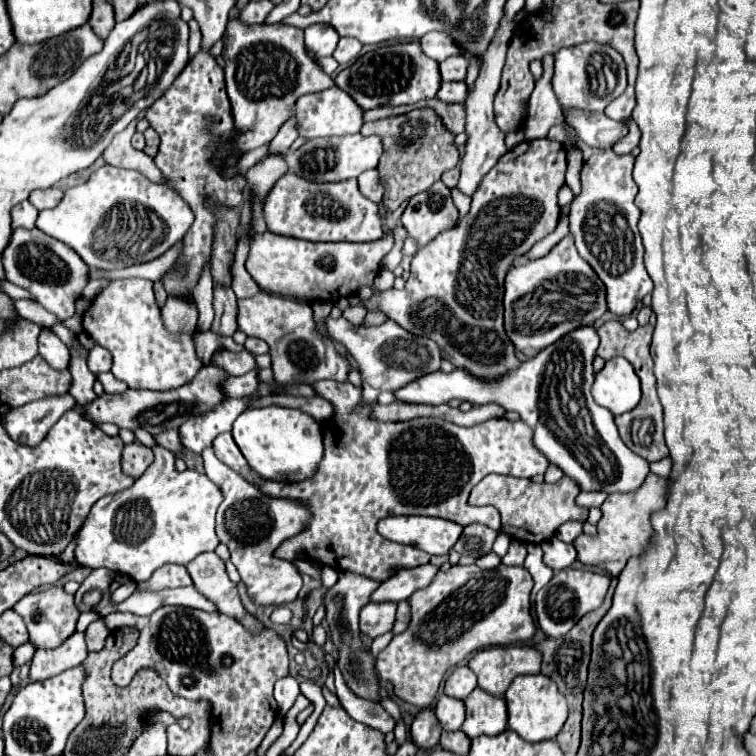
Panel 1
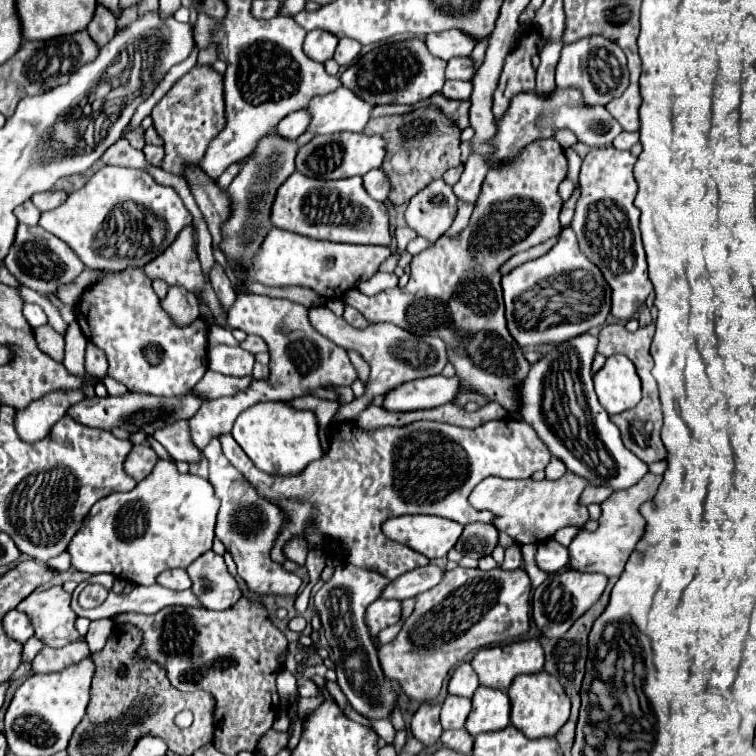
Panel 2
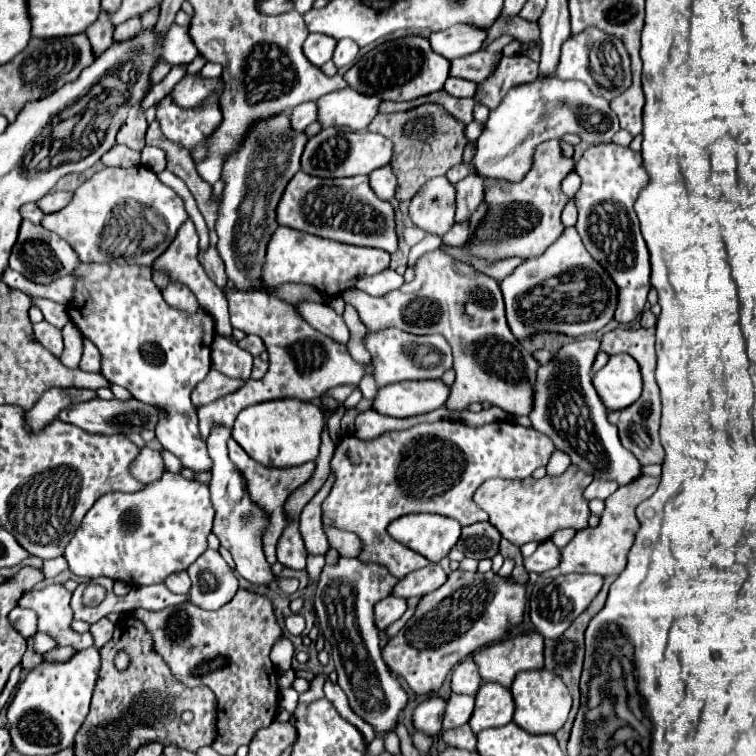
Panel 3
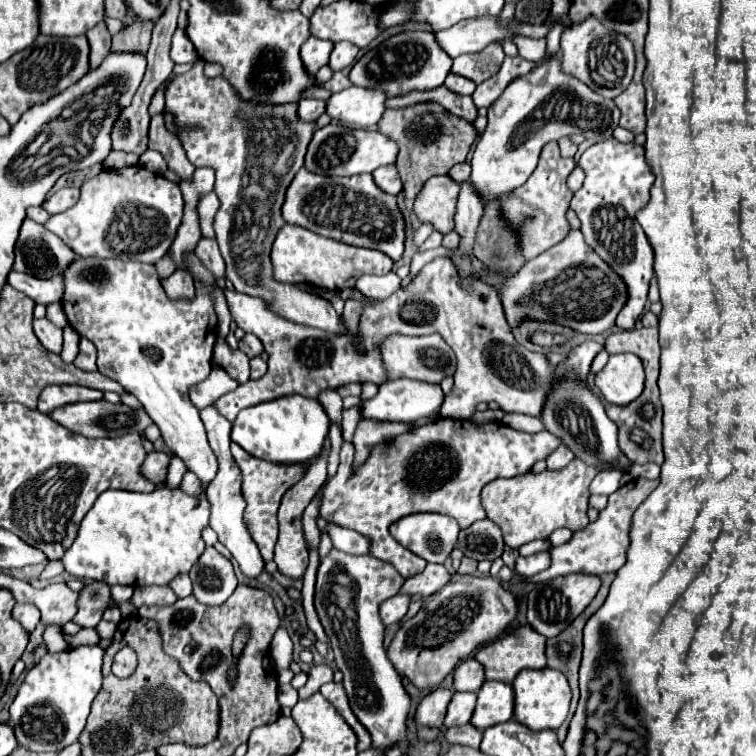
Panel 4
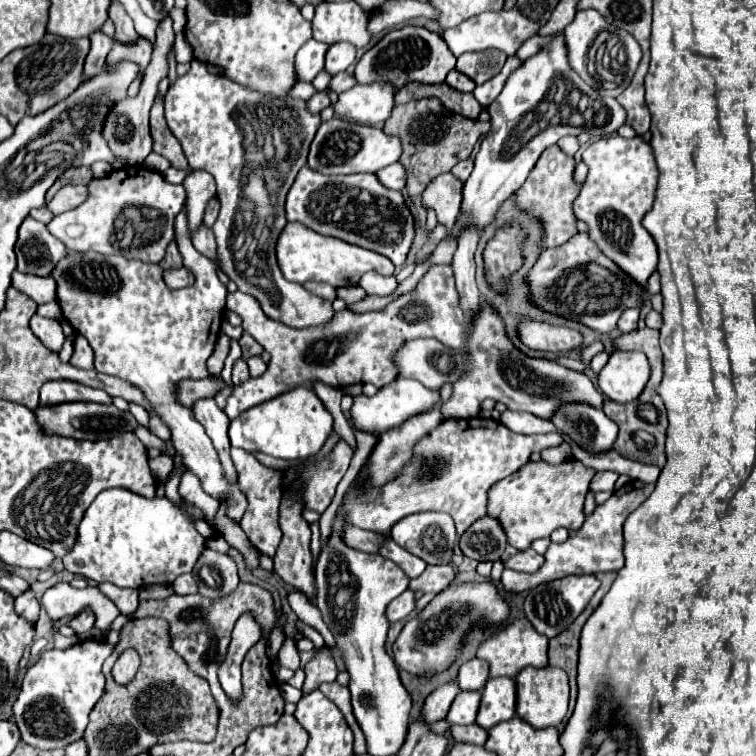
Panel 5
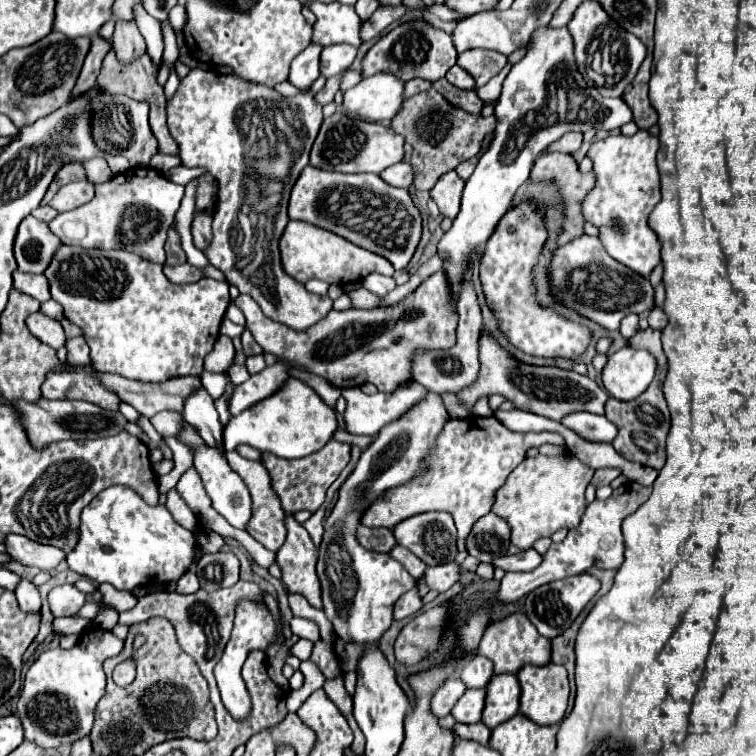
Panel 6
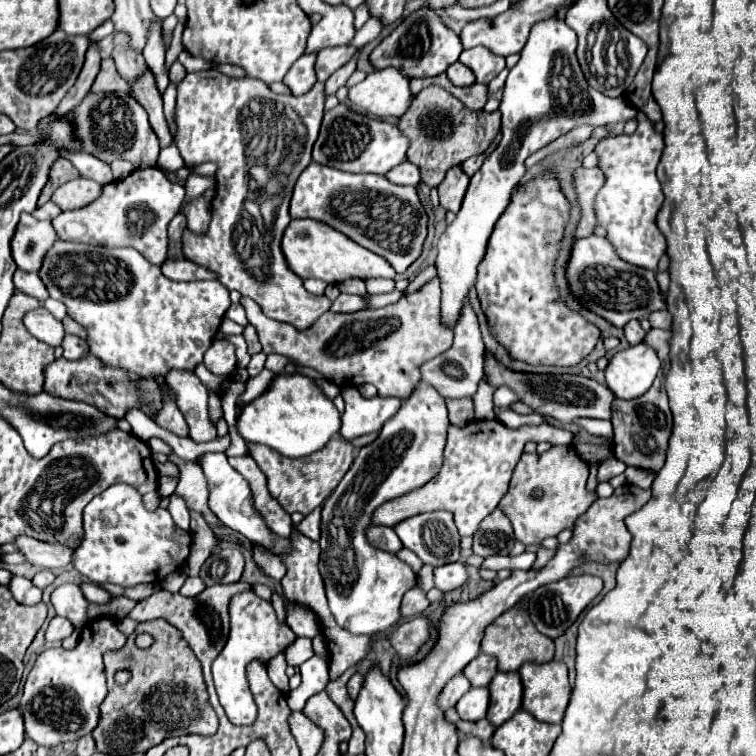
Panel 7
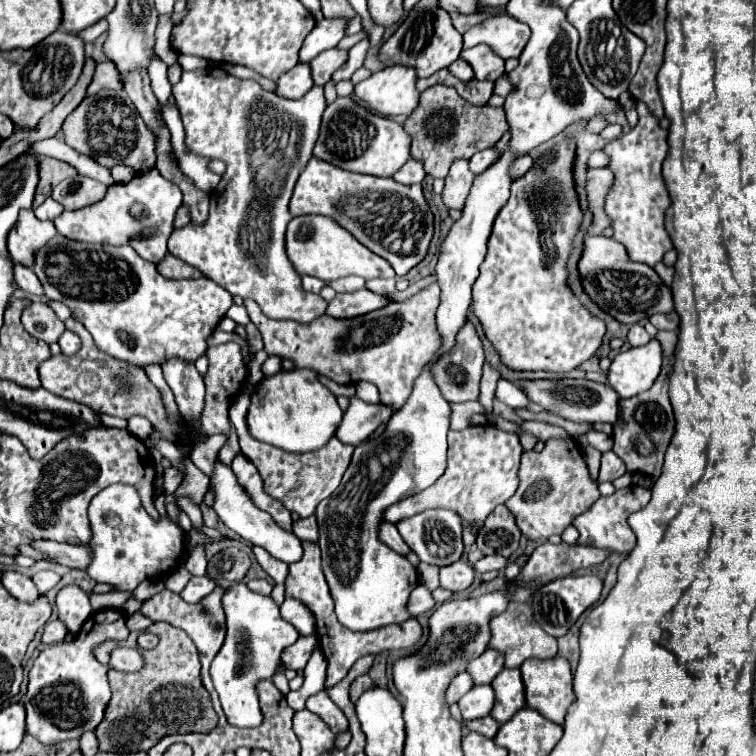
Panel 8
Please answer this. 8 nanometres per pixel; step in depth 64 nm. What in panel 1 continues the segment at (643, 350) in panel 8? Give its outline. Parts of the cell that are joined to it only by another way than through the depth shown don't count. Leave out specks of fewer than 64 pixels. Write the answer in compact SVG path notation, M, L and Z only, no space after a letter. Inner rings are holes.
M612 358L596 374L592 386L594 400L614 416L630 412L640 402L640 380L626 358Z

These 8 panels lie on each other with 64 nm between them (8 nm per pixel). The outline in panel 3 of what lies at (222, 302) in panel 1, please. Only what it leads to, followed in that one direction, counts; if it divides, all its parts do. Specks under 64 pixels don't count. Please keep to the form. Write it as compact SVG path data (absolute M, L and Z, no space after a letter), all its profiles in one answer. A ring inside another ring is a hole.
M210 246L206 252L200 252L198 256L200 256L200 262L204 264L204 270L208 272L210 280L212 280L218 288L224 290L224 286L226 286L226 282L228 282L228 276L226 276L226 272L224 272L224 262L220 260L218 250L216 250L214 246Z

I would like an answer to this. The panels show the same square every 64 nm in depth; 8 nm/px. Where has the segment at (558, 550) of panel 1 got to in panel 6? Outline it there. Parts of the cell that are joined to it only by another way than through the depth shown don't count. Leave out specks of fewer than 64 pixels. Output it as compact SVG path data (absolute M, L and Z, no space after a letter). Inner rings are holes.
M530 548L530 550L524 550L524 552L518 552L518 554L510 554L510 556L502 556L500 560L494 560L492 564L502 568L502 570L520 570L520 572L530 572L534 568L538 568L542 562L542 556Z

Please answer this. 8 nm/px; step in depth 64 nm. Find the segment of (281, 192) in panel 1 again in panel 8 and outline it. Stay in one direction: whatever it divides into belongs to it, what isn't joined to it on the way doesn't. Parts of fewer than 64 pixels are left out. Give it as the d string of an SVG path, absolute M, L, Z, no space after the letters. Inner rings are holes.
M314 156L302 170L294 186L290 214L322 214L332 218L336 224L348 230L360 244L388 260L396 276L404 276L426 256L434 232L434 216L430 212L428 202L424 200L420 184L404 186L394 182L392 178L376 178L370 174L348 172L324 160L316 160Z

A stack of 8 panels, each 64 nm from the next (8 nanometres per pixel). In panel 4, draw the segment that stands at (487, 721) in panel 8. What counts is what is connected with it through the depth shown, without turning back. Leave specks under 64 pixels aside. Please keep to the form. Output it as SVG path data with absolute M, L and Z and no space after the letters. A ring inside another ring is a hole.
M464 724L464 726L456 726L456 728L448 728L444 732L444 738L450 744L478 748L480 746L480 740L482 740L482 732L476 730L472 724Z

